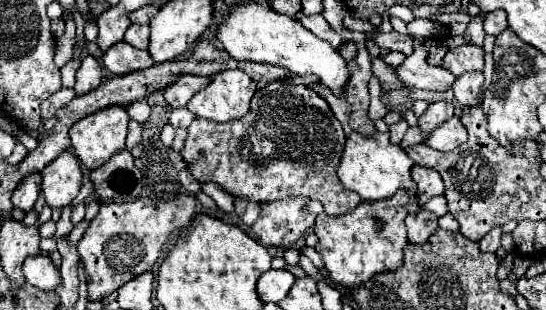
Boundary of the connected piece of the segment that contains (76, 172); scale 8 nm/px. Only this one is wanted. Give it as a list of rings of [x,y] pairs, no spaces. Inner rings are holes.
[[[71,150],[61,152],[49,166],[41,170],[43,194],[51,208],[69,206],[81,188],[81,164]]]

